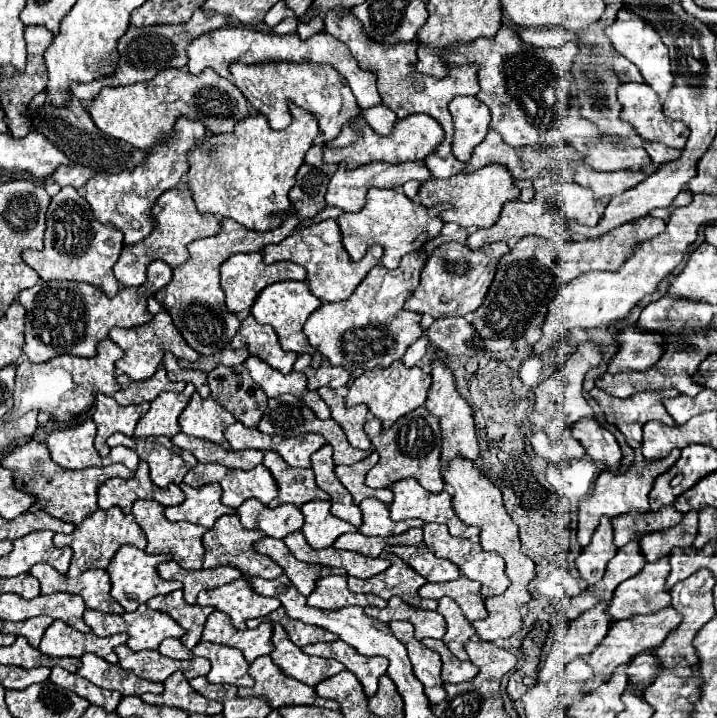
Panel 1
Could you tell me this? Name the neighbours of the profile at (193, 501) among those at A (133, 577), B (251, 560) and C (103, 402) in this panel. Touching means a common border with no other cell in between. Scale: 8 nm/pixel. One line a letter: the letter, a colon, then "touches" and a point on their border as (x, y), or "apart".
A: apart
B: touches (218, 518)
C: apart

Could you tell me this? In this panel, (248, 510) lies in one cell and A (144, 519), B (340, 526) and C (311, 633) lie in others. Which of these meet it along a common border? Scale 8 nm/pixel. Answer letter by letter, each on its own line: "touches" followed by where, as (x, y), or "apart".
A: apart
B: touches (303, 518)
C: apart

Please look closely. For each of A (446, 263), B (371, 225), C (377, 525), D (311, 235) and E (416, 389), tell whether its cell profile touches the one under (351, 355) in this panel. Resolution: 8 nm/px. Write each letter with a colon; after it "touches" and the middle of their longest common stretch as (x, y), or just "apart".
A: touches (414, 290)
B: touches (407, 254)
C: apart
D: touches (354, 289)
E: touches (383, 367)

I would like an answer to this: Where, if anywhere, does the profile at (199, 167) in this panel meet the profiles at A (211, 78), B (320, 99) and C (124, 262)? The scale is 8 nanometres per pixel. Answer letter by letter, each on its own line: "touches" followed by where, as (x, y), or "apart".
A: touches (228, 132)
B: touches (293, 118)
C: touches (195, 204)

